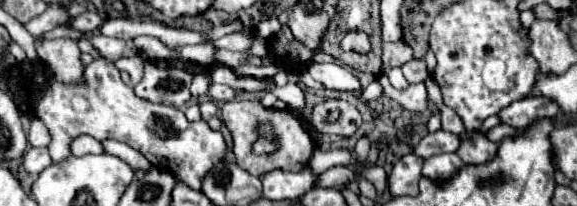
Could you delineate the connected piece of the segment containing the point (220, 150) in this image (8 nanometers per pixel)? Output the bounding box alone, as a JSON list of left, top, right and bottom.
[36,60,226,190]

